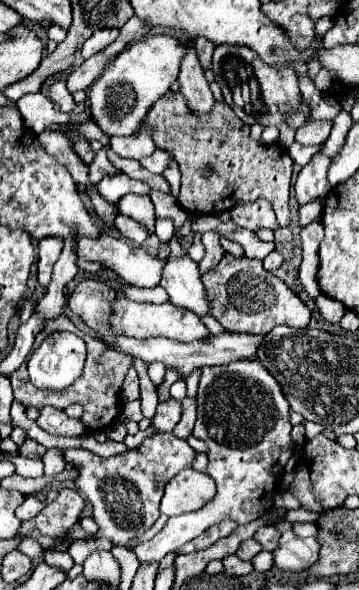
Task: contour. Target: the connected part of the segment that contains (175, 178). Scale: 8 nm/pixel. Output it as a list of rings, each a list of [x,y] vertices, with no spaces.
[[[172,161],[162,176],[168,181],[171,186],[171,192],[174,197],[179,196],[181,173],[176,161]]]

